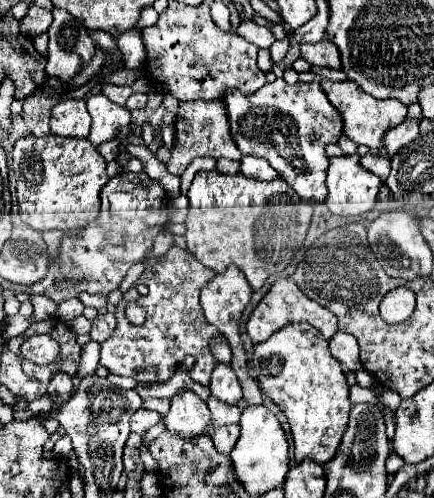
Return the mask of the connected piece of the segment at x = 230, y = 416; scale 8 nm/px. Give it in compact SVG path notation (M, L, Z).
M214 396L208 398L208 408L212 412L212 428L218 428L218 426L228 426L228 424L238 424L240 420L240 408L238 406L232 406L232 404L222 404L218 400L214 400Z

